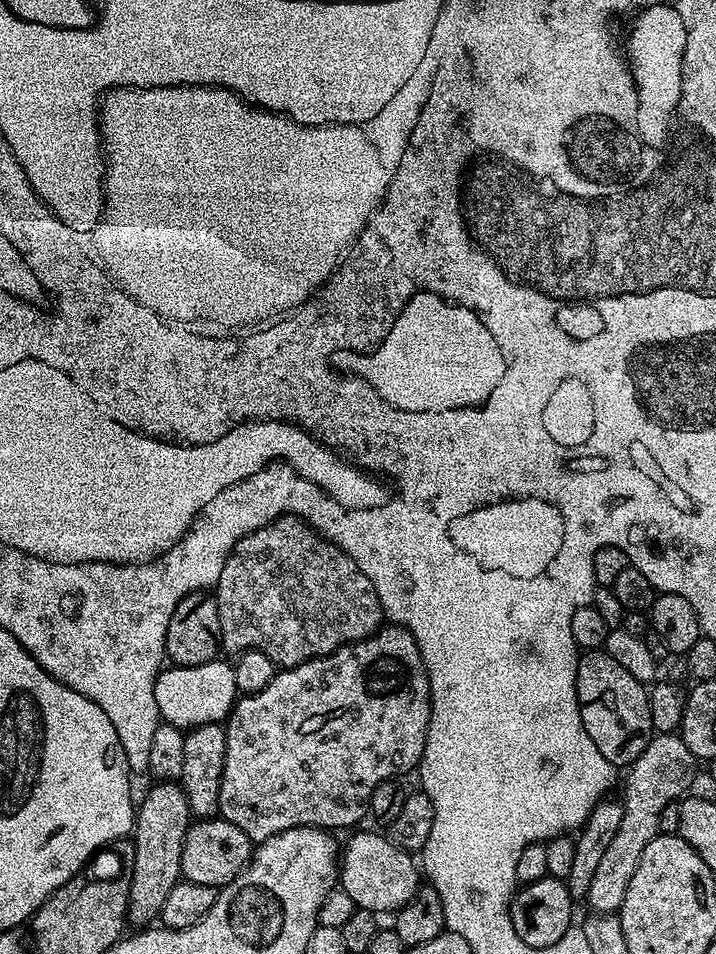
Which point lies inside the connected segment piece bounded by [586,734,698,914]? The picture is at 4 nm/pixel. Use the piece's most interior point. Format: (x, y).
(659, 777)

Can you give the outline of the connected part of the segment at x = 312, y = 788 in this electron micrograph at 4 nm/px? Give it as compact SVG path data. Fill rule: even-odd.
M381 626L381 628L379 628L379 630L377 630L377 631L376 631L376 632L375 632L375 634L374 634L374 635L372 635L372 636L367 636L367 637L366 637L366 638L365 638L365 639L364 639L364 640L359 640L359 641L358 641L358 642L354 642L354 643L353 643L353 644L343 644L343 646L341 646L341 647L340 647L340 649L339 649L339 650L338 650L338 651L336 651L336 652L331 652L331 653L330 653L330 655L328 655L328 656L319 656L319 657L318 657L318 658L314 658L314 659L313 659L313 660L307 660L307 661L306 661L306 662L302 662L302 663L301 663L301 664L299 664L299 665L298 665L298 666L294 666L294 667L293 667L293 668L286 668L286 669L283 669L283 670L280 670L280 671L277 671L277 673L276 673L276 676L275 676L275 677L274 677L274 678L273 678L273 680L272 680L272 681L271 681L271 682L270 682L270 686L266 686L266 690L258 690L258 694L250 694L250 695L249 695L249 696L246 696L246 695L241 695L241 696L240 696L240 697L239 697L239 699L237 699L237 701L236 701L236 703L235 703L235 704L234 704L234 705L233 705L233 707L232 707L232 711L231 711L231 712L230 712L230 713L229 713L229 715L228 715L228 717L227 717L227 719L226 719L226 754L225 754L225 755L224 755L224 769L223 769L223 770L222 770L222 786L221 786L221 787L220 787L220 811L219 811L219 815L220 815L220 816L221 816L221 817L223 817L223 819L225 819L225 820L228 820L228 821L229 821L229 822L231 822L231 823L232 823L232 824L233 824L233 825L234 825L234 826L238 826L238 830L242 830L242 831L243 831L243 832L244 832L244 833L246 833L246 835L247 835L247 836L249 836L249 837L250 837L250 839L252 839L252 841L253 841L253 842L263 842L263 841L265 841L265 840L268 840L268 839L269 839L269 838L270 838L270 837L271 837L271 836L277 836L277 835L278 835L278 834L282 834L282 833L283 833L283 832L285 832L285 831L286 831L286 830L290 830L290 829L291 829L291 828L322 828L322 829L325 829L325 830L337 830L337 829L336 829L336 828L348 828L348 827L349 827L349 828L348 828L348 829L351 829L351 828L352 828L352 827L353 827L353 826L356 826L356 825L352 825L352 826L351 826L351 824L356 824L356 823L358 823L358 822L359 822L359 820L360 820L360 819L362 819L362 818L363 818L363 816L365 816L365 817L367 817L367 816L368 816L368 815L369 815L369 800L370 800L370 798L371 798L371 795L372 795L372 794L374 794L374 790L375 790L375 788L376 788L376 787L378 787L378 785L379 785L379 784L380 784L380 783L384 783L384 782L386 782L386 781L387 781L387 780L396 780L396 779L397 779L397 778L400 778L400 777L402 777L402 776L400 776L400 775L402 775L402 774L403 774L403 772L408 772L408 771L410 771L410 770L411 770L411 768L412 768L412 771L413 771L413 769L415 769L415 768L416 768L416 767L417 767L417 765L419 765L419 763L420 763L420 759L421 759L421 758L422 758L422 754L423 754L423 753L424 753L424 747L425 747L425 746L426 746L426 742L427 742L427 741L428 741L428 727L429 727L429 726L430 726L430 718L431 718L431 717L432 717L432 691L431 691L431 690L430 690L430 682L429 682L429 681L428 681L428 671L427 671L427 670L426 670L426 666L425 666L425 665L424 665L424 659L423 659L423 658L422 658L422 654L421 654L421 653L420 653L420 647L419 647L419 646L418 646L418 642L417 642L417 641L416 641L416 640L415 640L415 639L414 639L414 637L413 637L413 636L411 636L411 634L409 634L409 632L408 632L408 630L407 630L407 628L402 628L402 627L399 627L399 626Z

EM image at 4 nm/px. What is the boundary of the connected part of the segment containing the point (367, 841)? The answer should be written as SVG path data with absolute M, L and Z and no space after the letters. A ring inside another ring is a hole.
M353 831L348 841L343 841L342 855L338 860L338 884L356 904L368 912L395 913L421 887L422 876L409 853L404 852L387 835L376 832ZM416 868L417 872L416 873Z

